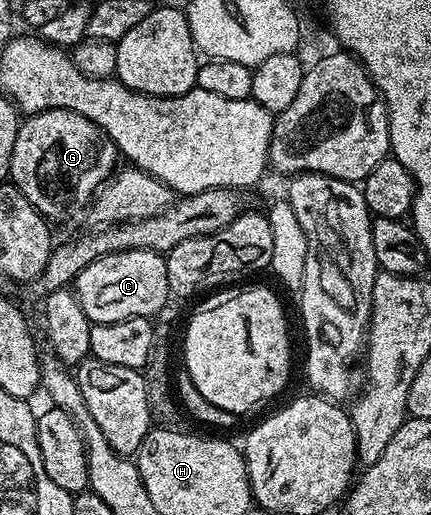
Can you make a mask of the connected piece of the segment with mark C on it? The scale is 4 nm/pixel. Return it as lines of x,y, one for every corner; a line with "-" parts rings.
126,250
118,254
106,254
90,262
90,266
86,266
86,270
76,276
74,291
82,306
82,314
86,314
86,318
93,324
113,324
135,316
155,317
155,312
162,311
164,303
170,300
164,256
150,250

